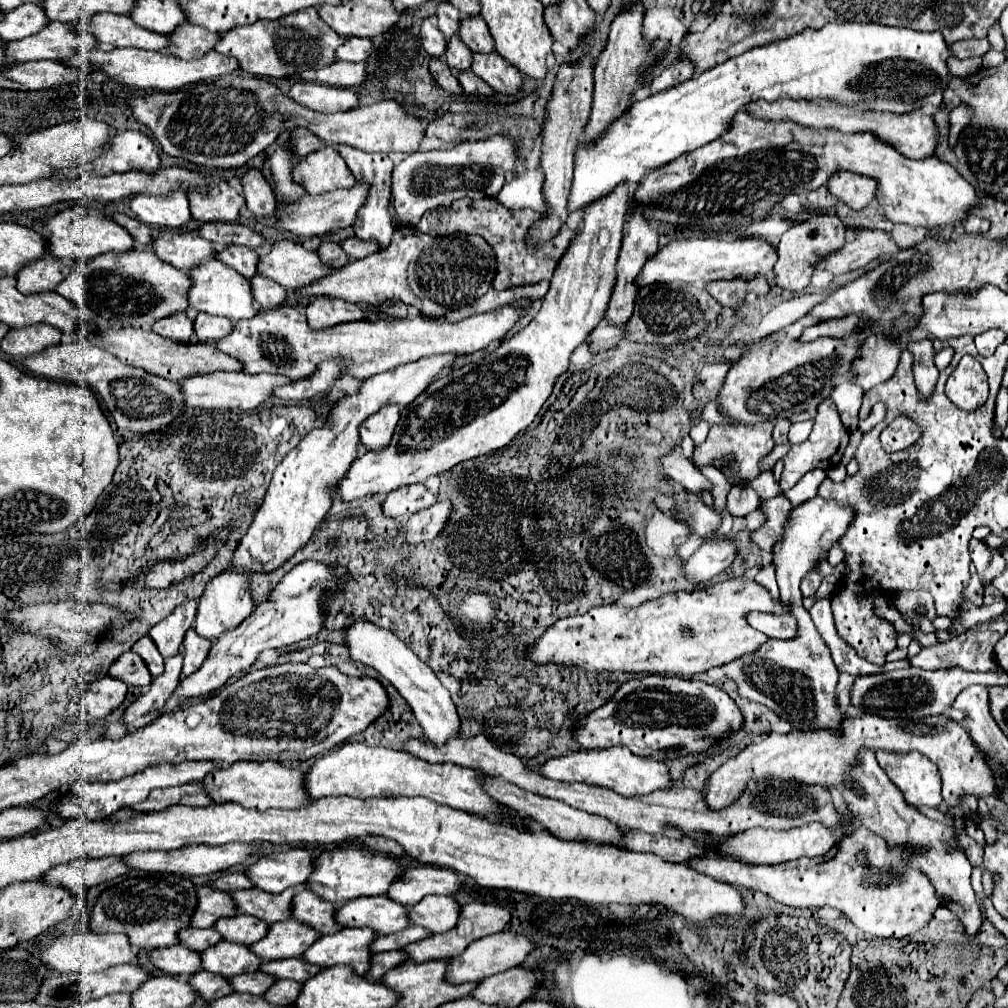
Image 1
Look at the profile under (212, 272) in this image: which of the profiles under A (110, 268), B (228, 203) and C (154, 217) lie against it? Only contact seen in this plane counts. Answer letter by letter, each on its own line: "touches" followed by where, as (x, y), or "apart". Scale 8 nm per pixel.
A: touches (189, 287)
B: apart
C: apart

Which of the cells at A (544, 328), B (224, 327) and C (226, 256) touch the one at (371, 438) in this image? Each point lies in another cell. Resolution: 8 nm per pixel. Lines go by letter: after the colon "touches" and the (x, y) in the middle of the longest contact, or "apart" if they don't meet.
A: touches (391, 437)
B: apart
C: apart

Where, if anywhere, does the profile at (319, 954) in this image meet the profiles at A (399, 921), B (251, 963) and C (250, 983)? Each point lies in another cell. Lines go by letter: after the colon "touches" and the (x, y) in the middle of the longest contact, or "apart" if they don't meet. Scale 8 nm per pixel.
A: touches (361, 927)
B: apart
C: apart

